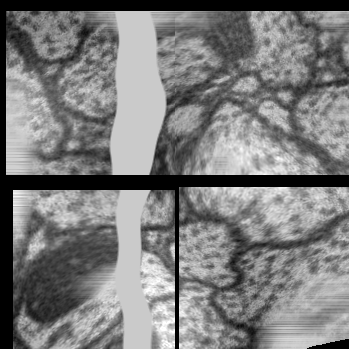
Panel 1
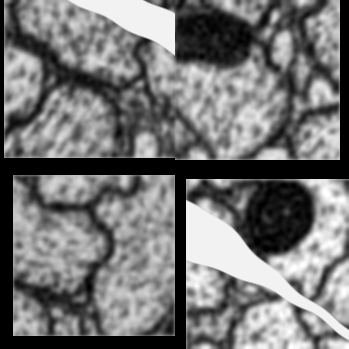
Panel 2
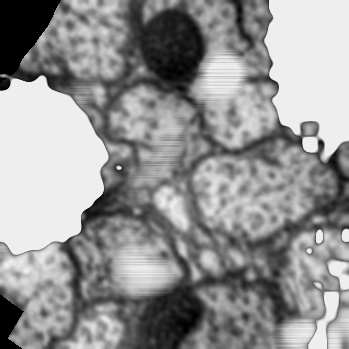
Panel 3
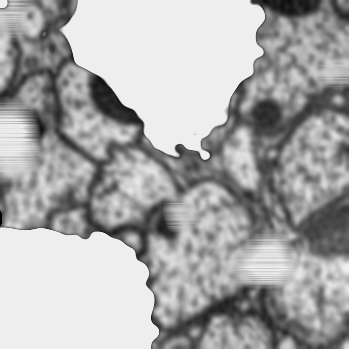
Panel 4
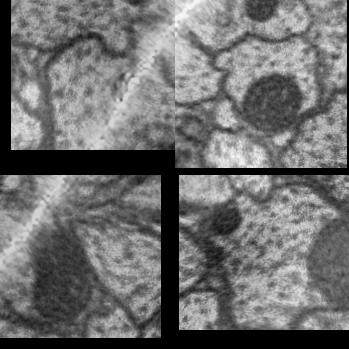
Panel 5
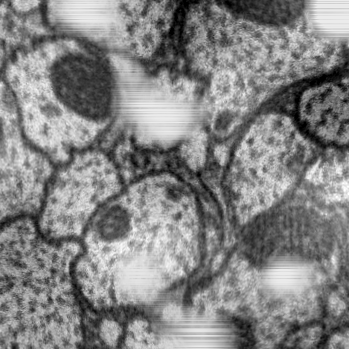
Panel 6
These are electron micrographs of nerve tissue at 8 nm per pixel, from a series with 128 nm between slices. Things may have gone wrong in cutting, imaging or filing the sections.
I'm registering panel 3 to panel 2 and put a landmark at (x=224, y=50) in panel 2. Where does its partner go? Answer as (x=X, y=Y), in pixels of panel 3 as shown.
(x=185, y=315)

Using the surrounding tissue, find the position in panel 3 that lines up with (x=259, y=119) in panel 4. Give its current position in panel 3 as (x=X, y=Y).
(x=132, y=164)

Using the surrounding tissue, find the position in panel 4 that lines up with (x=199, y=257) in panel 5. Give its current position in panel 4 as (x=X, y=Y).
(x=310, y=121)

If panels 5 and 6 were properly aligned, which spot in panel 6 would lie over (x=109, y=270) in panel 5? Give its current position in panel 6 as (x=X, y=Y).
(x=272, y=190)

